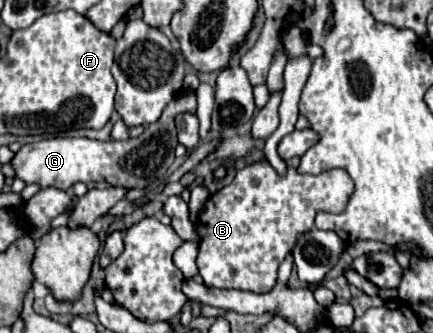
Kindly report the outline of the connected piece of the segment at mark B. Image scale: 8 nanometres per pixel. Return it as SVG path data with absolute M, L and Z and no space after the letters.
M266 161L246 165L240 169L230 185L222 191L210 195L204 205L204 211L198 217L196 229L200 235L200 253L198 253L198 271L204 279L204 285L218 289L242 289L252 293L268 293L278 279L278 265L296 245L300 233L310 231L314 225L314 215L318 211L340 213L352 195L354 183L342 169L330 169L320 175L300 175L296 169L290 169L286 177L280 177Z

